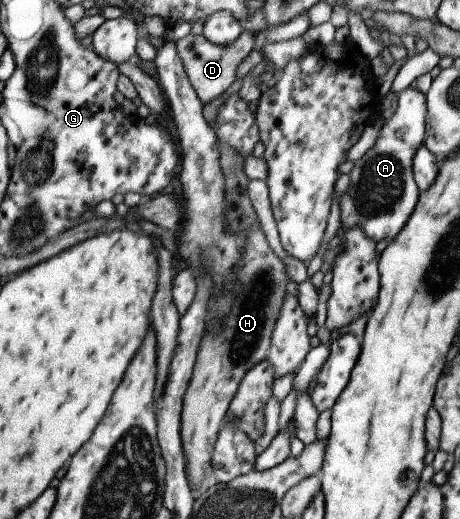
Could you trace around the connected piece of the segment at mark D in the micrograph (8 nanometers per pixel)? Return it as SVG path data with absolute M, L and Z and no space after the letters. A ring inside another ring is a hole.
M245 30L227 47L217 47L203 39L202 35L189 33L175 41L177 57L181 59L181 65L187 75L187 80L195 91L196 97L203 105L213 101L223 93L235 80L235 71L241 65L241 61L253 50L253 33Z

